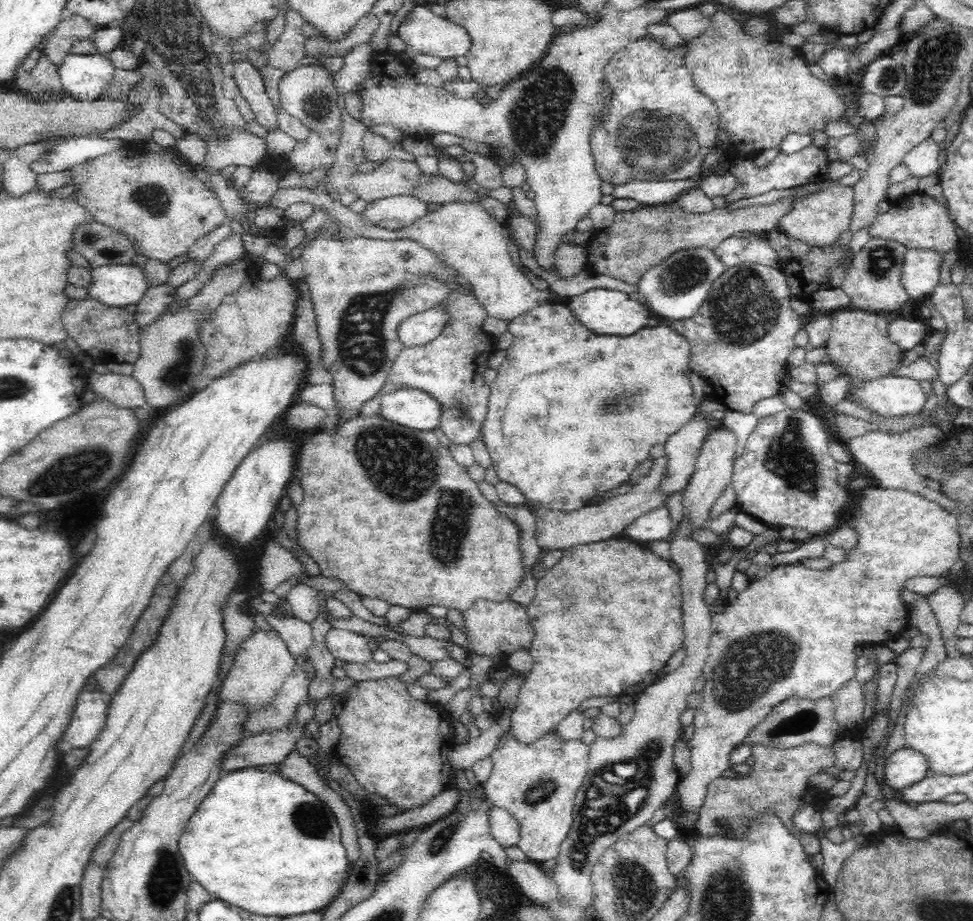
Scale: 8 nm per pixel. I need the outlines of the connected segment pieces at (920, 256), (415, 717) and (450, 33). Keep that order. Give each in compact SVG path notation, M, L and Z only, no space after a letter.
M909 248L904 256L902 281L909 298L917 300L938 285L942 254L934 249Z
M387 677L379 680L358 681L344 700L340 715L337 716L340 738L333 755L345 764L351 774L366 790L372 790L380 796L386 796L390 802L400 804L400 812L412 810L412 804L427 804L430 796L435 798L442 790L448 788L448 772L440 770L440 764L422 764L440 758L440 750L453 742L452 719L445 707L439 704L428 705L416 700L406 689L400 677Z
M420 3L402 20L398 36L416 53L443 59L462 56L471 45L471 39L462 27L434 14L430 5Z

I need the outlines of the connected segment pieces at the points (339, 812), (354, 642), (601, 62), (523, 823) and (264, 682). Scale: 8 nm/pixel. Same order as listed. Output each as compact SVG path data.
M297 749L292 750L290 754L286 755L286 758L277 762L276 766L278 766L278 774L300 783L332 809L332 813L340 825L351 869L354 866L354 861L358 860L358 856L360 856L360 846L353 815L343 797L322 780L322 774L318 772L318 768L308 760L308 757L302 756Z
M331 628L325 639L326 647L336 659L358 664L374 662L372 648L360 633Z
M607 1L600 9L598 15L586 24L571 26L569 31L557 32L548 43L542 58L539 58L521 76L508 81L502 92L489 100L489 103L480 104L474 98L457 98L446 89L435 88L436 84L420 86L410 76L408 66L397 60L394 51L386 49L374 53L374 72L368 76L366 82L358 86L357 93L362 102L362 122L365 125L376 126L390 124L405 132L406 136L420 139L430 138L438 132L445 132L468 138L472 142L482 142L495 152L508 152L514 160L524 168L524 182L534 192L534 204L538 207L540 226L537 227L536 236L536 262L544 270L551 270L555 262L556 248L559 246L561 234L572 230L582 218L590 214L594 206L602 200L602 177L596 171L595 159L592 154L592 134L594 130L604 124L606 114L610 112L612 102L612 87L604 81L606 66L616 51L622 50L631 42L641 39L649 34L652 25L665 23L672 14L670 9L640 5L628 10L616 9L612 1Z
M553 731L548 736L540 738L538 742L534 742L532 746L522 746L508 738L504 746L496 746L496 750L490 755L494 759L494 766L492 774L484 782L484 795L494 803L494 806L505 808L518 821L520 840L516 845L526 854L528 860L543 864L545 861L555 859L560 850L560 842L564 842L573 823L575 794L587 775L589 765L587 745L581 740L560 742Z
M267 623L265 629L256 626L253 633L245 639L242 646L238 648L226 680L220 687L217 704L226 699L236 699L236 701L244 701L248 706L248 712L252 712L257 704L265 705L271 701L275 692L283 685L284 679L295 671L295 664L288 644L274 625Z

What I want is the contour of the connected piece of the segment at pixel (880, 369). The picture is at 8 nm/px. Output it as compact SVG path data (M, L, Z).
M844 308L830 313L831 331L825 342L826 354L830 363L840 369L842 377L848 380L845 400L863 407L863 402L857 398L855 391L866 385L867 382L876 381L894 374L905 360L904 348L892 341L888 334L890 320L888 316L874 311L865 311L856 308Z

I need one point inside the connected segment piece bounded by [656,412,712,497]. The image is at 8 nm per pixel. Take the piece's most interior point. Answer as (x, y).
(681, 449)

